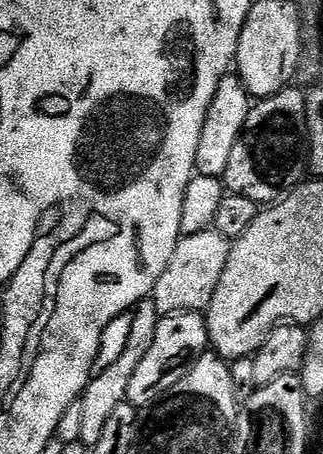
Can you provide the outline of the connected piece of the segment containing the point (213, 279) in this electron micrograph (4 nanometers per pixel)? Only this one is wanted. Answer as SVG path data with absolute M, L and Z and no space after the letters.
M215 228L198 235L181 236L166 271L162 271L162 279L158 279L158 283L152 288L150 300L156 304L156 310L162 315L207 310L226 271L229 248L229 238L217 233Z

